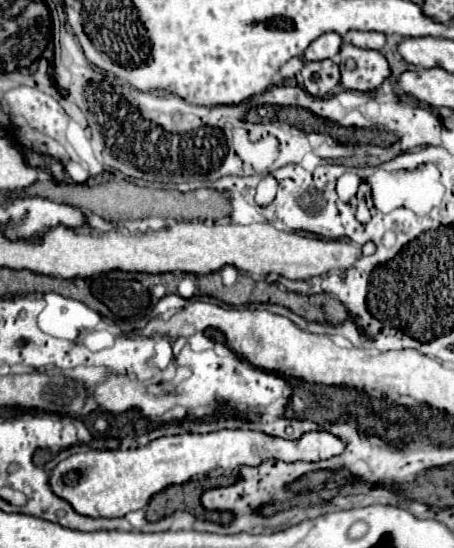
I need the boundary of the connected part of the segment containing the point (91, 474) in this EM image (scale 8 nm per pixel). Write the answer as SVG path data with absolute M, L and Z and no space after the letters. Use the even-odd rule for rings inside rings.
M219 429L211 433L185 433L185 435L171 435L159 437L151 441L151 445L143 445L139 449L125 451L115 449L89 449L63 459L53 475L51 475L51 489L61 499L69 501L71 507L87 517L123 517L129 511L145 509L149 499L163 491L173 483L185 481L197 475L203 476L213 469L235 469L235 467L255 467L263 461L277 459L277 461L325 461L337 457L345 451L347 443L329 433L329 431L309 431L303 433L299 439L281 439L273 435L265 435L261 431L249 429ZM69 473L77 473L79 479L75 483L67 483L65 477Z

